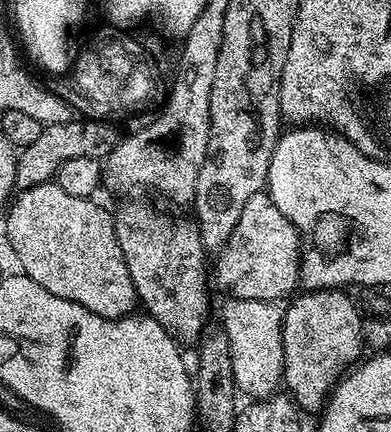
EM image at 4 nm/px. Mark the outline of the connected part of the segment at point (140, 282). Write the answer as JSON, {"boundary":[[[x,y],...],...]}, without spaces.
{"boundary":[[[128,204],[114,219],[118,246],[122,246],[122,258],[126,258],[126,270],[130,270],[143,311],[161,324],[173,341],[195,345],[209,327],[208,284],[210,288],[210,272],[204,269],[206,253],[195,219],[171,220],[144,204]]]}

